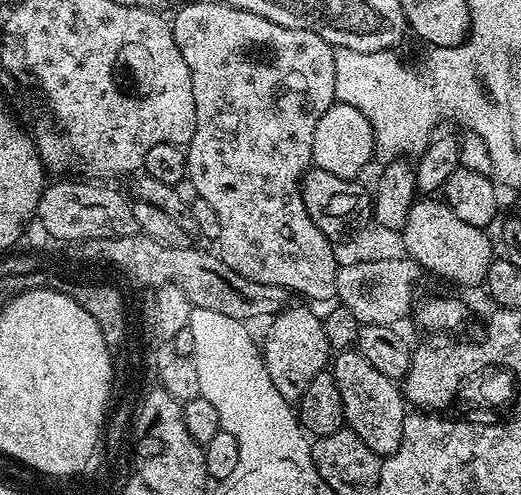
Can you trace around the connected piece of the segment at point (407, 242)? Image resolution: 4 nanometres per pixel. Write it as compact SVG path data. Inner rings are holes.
M431 196L415 200L408 210L407 219L401 231L406 257L411 258L424 271L436 274L439 278L448 278L459 286L475 286L487 277L493 253L488 231L482 226L465 224L447 207L446 202Z

